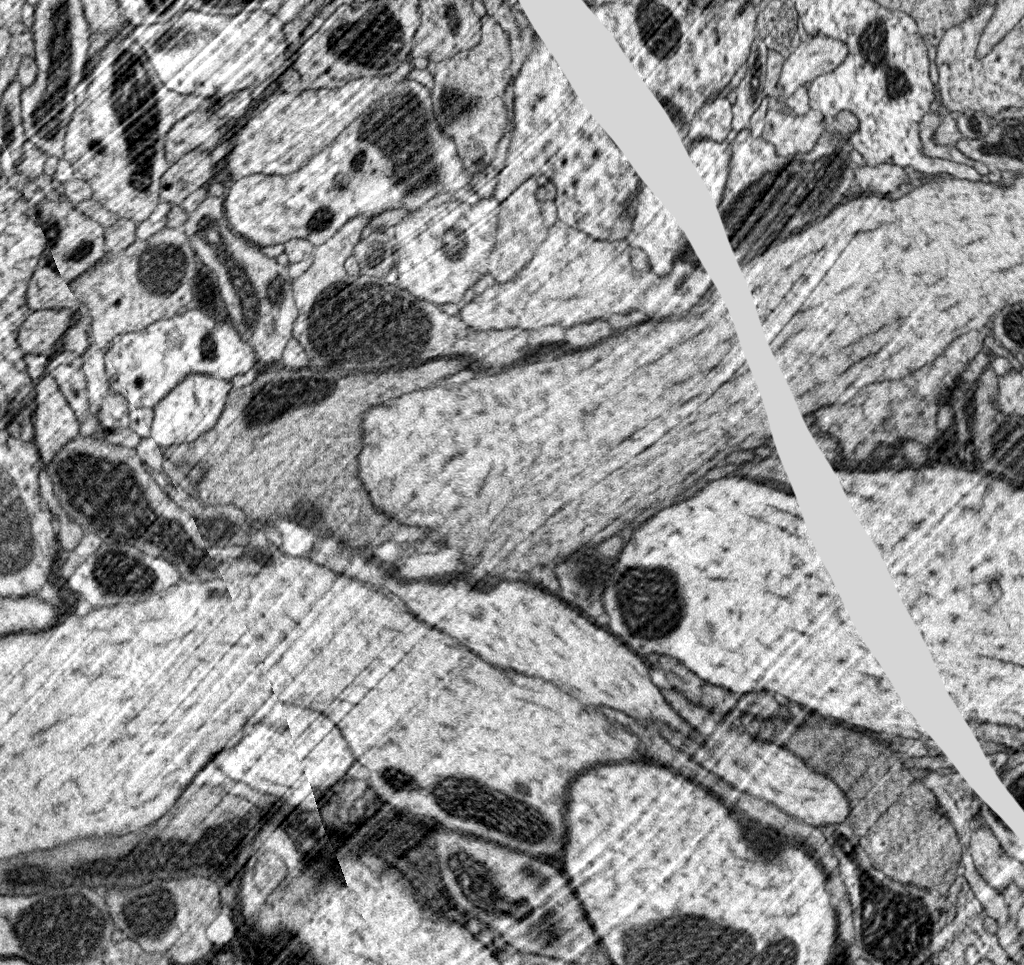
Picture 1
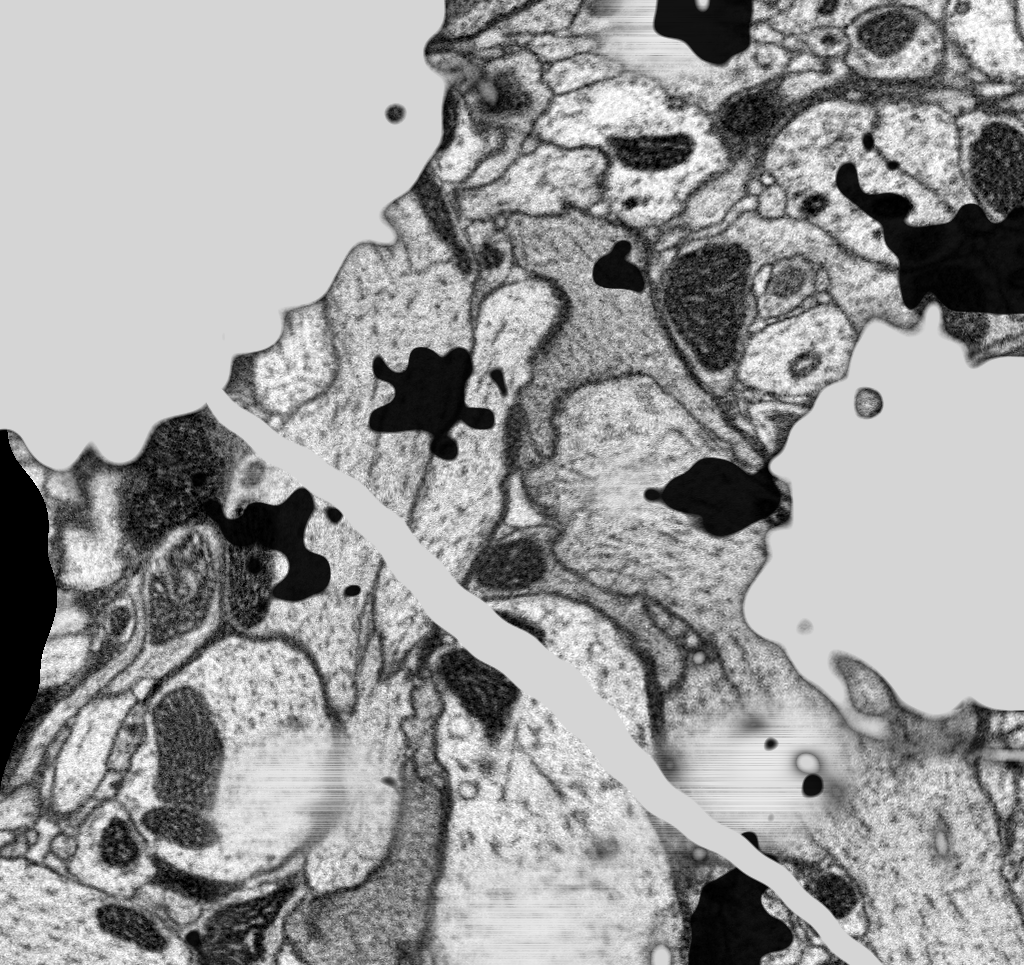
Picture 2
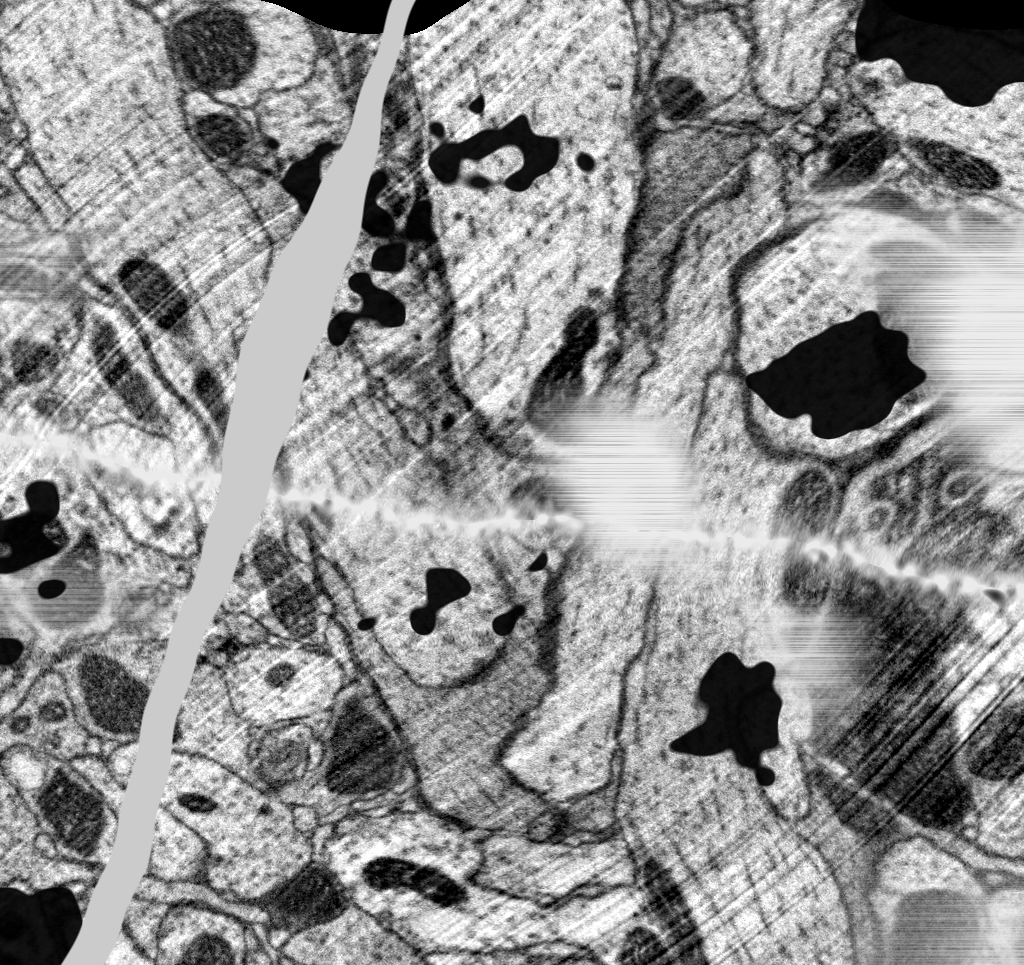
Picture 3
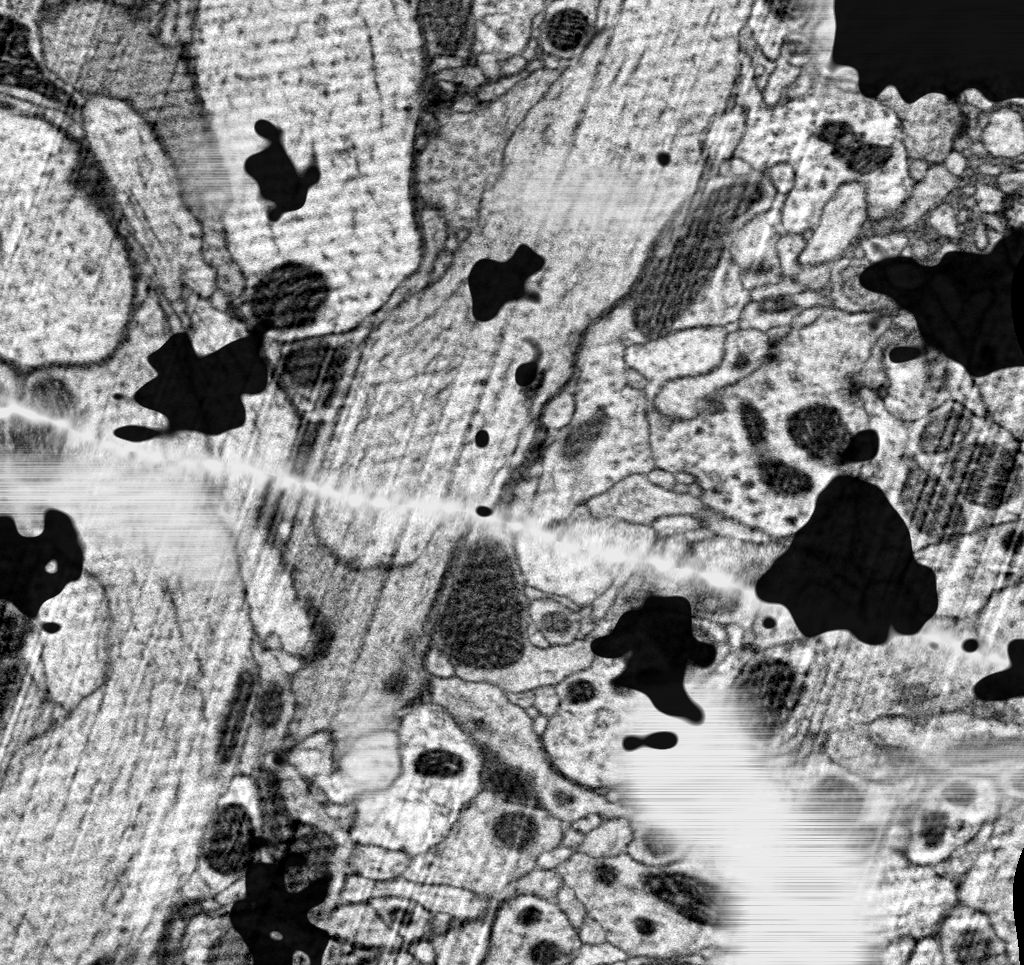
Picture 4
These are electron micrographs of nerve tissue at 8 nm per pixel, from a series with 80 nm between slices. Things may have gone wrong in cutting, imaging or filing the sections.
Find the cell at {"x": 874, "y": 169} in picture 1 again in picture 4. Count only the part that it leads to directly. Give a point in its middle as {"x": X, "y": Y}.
{"x": 728, "y": 129}

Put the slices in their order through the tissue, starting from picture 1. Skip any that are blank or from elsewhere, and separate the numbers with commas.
1, 4, 2, 3

